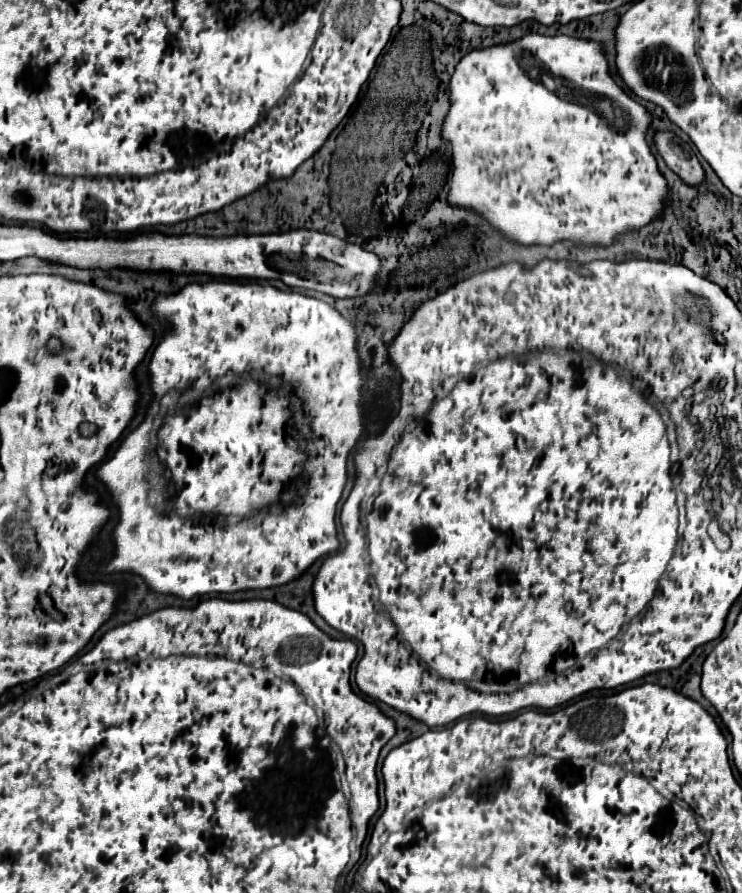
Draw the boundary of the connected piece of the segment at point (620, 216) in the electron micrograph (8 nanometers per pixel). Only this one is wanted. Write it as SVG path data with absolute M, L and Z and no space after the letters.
M526 33L520 41L514 41L510 45L498 45L498 47L488 47L488 49L480 49L480 51L470 51L456 65L456 71L450 79L450 101L452 101L452 107L450 107L450 113L442 127L442 137L452 141L452 147L454 147L452 191L450 191L448 201L458 207L478 209L502 235L510 237L512 241L516 241L520 245L534 245L534 243L554 245L556 241L570 239L580 245L594 245L594 243L596 245L612 245L618 235L638 231L640 225L644 227L648 221L652 221L654 217L660 215L662 201L666 195L666 179L660 175L660 171L656 167L656 159L646 141L646 129L652 121L652 115L642 105L634 103L622 91L622 87L608 75L608 63L606 63L600 43L574 39L574 37L566 37L566 35L544 37L538 33Z

